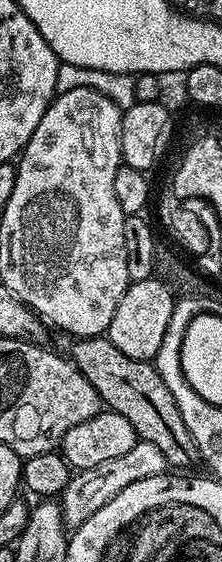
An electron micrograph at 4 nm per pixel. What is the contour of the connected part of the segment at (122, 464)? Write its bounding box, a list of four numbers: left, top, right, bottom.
[57,439,168,530]

